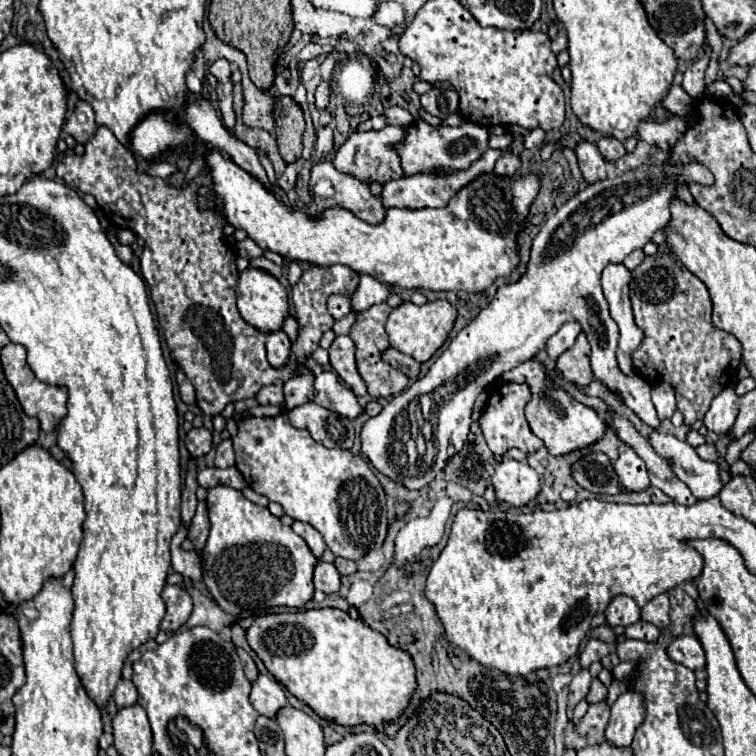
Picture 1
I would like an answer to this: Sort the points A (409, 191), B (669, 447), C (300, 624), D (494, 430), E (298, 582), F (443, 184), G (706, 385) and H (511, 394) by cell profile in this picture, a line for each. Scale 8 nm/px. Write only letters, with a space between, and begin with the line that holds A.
A F
B
C
D H
E
G

